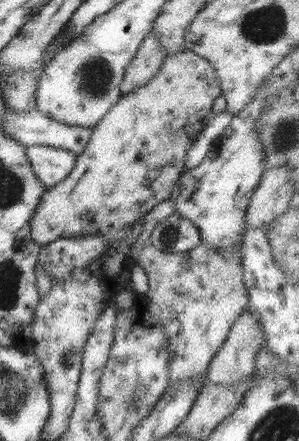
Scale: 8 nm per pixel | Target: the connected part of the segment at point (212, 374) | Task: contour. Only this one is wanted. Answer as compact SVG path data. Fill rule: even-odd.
M244 311L237 317L235 323L231 326L229 335L221 348L215 353L209 363L206 380L209 383L221 385L233 385L251 375L255 370L255 360L259 356L261 344L266 342L264 329L256 314Z

